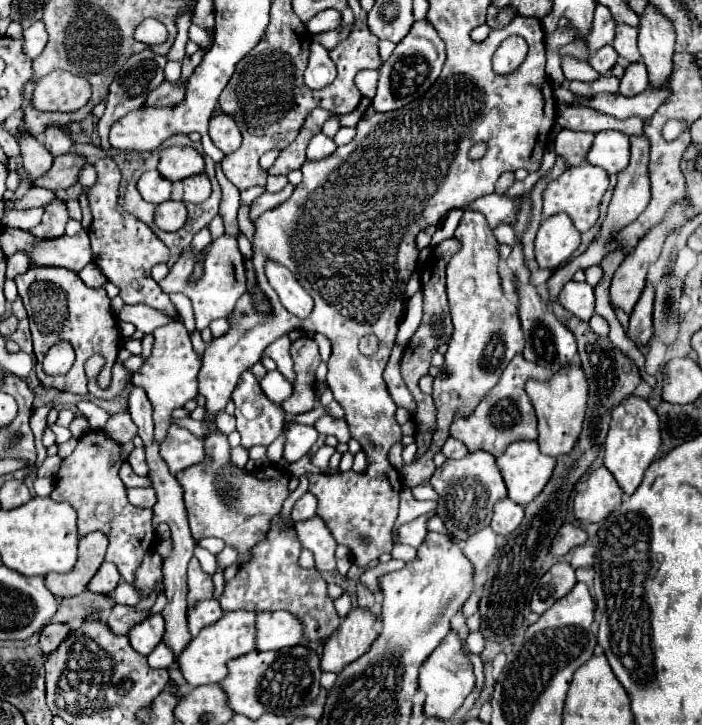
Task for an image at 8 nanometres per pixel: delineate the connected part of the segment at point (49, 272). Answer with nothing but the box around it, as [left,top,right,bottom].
[16,267,120,397]

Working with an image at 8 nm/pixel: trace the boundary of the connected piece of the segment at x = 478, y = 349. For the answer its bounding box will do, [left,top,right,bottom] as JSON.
[400,211,524,487]

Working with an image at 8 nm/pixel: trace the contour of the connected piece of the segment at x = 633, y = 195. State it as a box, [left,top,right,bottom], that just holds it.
[546,135,650,299]

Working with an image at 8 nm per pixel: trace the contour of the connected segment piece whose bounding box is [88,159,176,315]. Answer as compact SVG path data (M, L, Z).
M98 159L94 163L96 167L96 183L90 189L90 207L94 221L90 225L90 241L92 241L92 253L94 263L100 267L100 271L120 289L120 297L128 305L150 305L154 309L160 309L168 315L176 315L176 307L170 303L168 295L160 289L160 285L150 277L150 269L156 263L166 263L170 259L168 247L152 233L152 229L136 219L132 213L126 213L118 205L118 187L120 187L120 169L112 159Z

